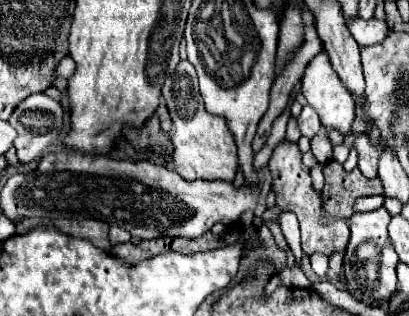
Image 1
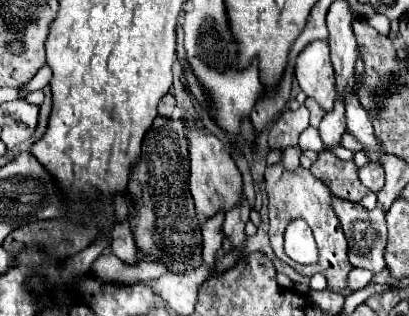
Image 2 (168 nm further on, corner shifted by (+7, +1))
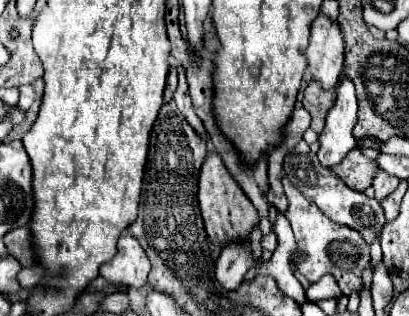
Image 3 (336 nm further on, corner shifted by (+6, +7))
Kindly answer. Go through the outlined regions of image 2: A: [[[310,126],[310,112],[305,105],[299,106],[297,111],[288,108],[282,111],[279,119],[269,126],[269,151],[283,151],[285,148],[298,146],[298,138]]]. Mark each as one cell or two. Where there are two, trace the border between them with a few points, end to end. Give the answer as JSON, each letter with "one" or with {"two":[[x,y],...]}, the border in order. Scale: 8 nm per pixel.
{"A":"one"}

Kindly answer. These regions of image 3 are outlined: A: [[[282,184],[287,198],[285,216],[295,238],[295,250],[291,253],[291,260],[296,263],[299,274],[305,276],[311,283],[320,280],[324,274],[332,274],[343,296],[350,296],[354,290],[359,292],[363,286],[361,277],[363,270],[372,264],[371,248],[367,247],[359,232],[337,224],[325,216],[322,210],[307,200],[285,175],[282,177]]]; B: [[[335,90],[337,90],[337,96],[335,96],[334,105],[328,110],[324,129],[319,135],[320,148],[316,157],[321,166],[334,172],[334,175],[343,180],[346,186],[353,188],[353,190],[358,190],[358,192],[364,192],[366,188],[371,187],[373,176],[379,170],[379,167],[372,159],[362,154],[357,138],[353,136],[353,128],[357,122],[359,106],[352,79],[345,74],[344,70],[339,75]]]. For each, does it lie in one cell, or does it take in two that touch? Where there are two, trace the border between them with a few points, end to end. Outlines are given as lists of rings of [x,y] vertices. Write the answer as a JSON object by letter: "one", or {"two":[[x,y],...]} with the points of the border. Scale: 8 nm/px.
{"A":"one","B":{"two":[[358,147],[353,147],[340,161],[329,169]]}}

